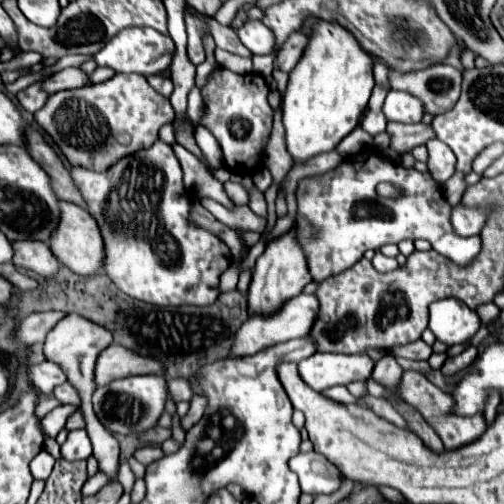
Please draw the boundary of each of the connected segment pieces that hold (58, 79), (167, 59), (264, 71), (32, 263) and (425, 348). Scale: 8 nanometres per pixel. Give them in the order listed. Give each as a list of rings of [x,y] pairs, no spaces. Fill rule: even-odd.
[[[67,67],[45,81],[45,91],[51,95],[51,93],[63,91],[63,89],[79,89],[79,87],[87,87],[87,85],[91,85],[91,81],[83,69]]]
[[[127,27],[119,31],[99,53],[95,53],[95,61],[99,67],[111,67],[117,73],[141,73],[141,75],[155,75],[171,65],[175,53],[175,43],[169,35],[161,35],[151,27]]]
[[[275,53],[265,57],[253,57],[253,71],[263,77],[269,77],[273,71],[273,59],[275,59]]]
[[[11,241],[13,245],[13,263],[23,269],[31,269],[41,277],[53,277],[59,271],[59,261],[51,255],[47,243],[41,241]]]
[[[415,341],[415,343],[409,343],[409,345],[399,345],[399,347],[391,347],[387,351],[389,355],[393,357],[405,357],[405,359],[429,359],[431,355],[431,347],[425,343],[425,341]]]

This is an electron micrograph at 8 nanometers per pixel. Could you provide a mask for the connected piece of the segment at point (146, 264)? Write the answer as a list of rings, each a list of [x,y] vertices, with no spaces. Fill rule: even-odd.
[[[159,139],[153,147],[121,159],[105,173],[95,173],[77,167],[71,169],[71,177],[87,203],[87,211],[93,215],[101,229],[105,245],[103,271],[125,295],[159,307],[215,303],[215,299],[219,297],[219,277],[231,265],[233,255],[221,239],[211,235],[211,231],[193,227],[189,223],[189,209],[193,199],[189,197],[191,191],[183,187],[181,165],[171,145]],[[123,181],[125,191],[119,191],[119,185]]]

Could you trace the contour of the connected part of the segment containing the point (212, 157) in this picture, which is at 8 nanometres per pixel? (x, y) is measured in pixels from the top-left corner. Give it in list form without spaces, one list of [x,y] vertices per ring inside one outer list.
[[[201,125],[195,127],[195,141],[197,141],[197,145],[199,145],[199,149],[211,169],[217,169],[223,165],[221,163],[221,147],[219,147],[217,139],[205,127],[201,127]]]

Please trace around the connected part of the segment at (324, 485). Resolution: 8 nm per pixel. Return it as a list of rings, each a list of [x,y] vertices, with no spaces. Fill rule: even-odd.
[[[317,451],[295,455],[289,461],[289,467],[299,475],[303,493],[331,495],[341,487],[341,471]]]

